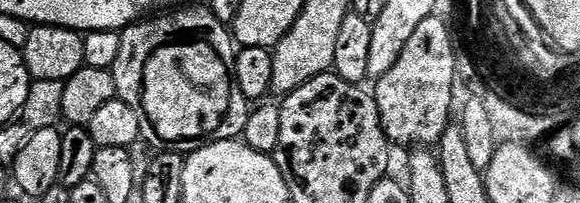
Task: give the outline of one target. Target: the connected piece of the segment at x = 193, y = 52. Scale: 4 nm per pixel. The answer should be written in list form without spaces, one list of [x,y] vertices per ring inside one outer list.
[[[228,28],[213,29],[213,33],[197,33],[197,37],[189,37],[173,49],[161,49],[149,61],[145,105],[149,105],[149,117],[157,125],[157,137],[165,141],[164,152],[188,155],[204,145],[232,141],[244,134],[251,103],[231,76],[237,54],[232,32]]]

